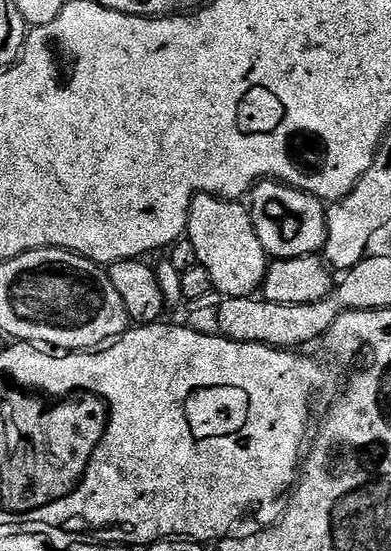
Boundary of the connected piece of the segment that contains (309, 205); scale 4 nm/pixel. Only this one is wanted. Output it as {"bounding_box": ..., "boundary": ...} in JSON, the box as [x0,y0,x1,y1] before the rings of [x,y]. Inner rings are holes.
{"bounding_box":[248,179,326,259],"boundary":[[[264,179],[254,186],[248,199],[250,220],[264,245],[267,256],[274,259],[295,259],[318,255],[326,245],[326,212],[323,200],[309,195],[277,179]]]}

